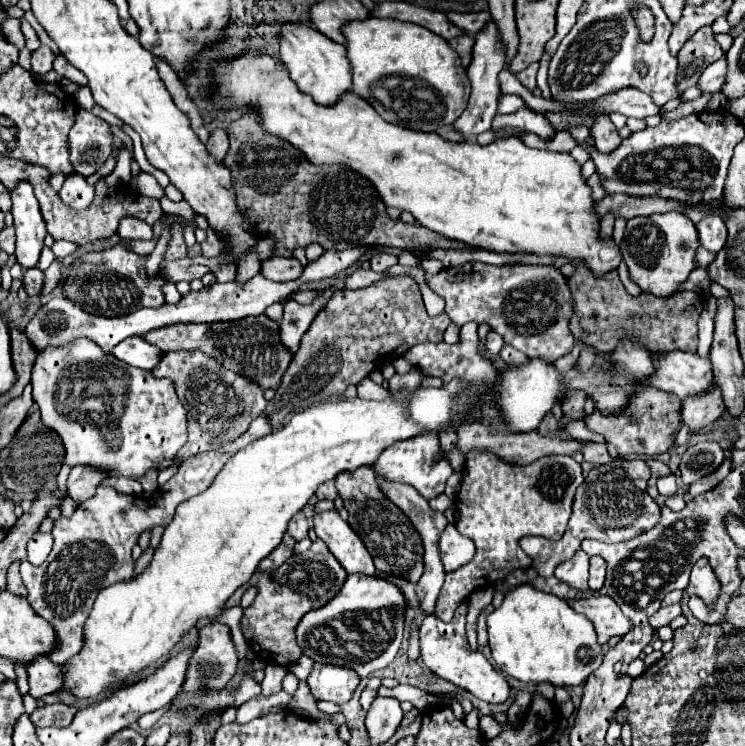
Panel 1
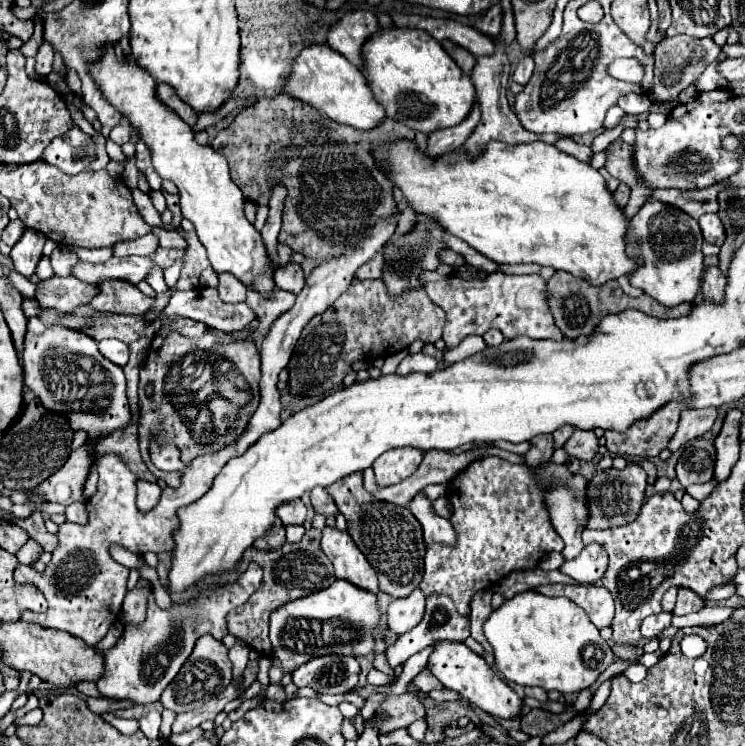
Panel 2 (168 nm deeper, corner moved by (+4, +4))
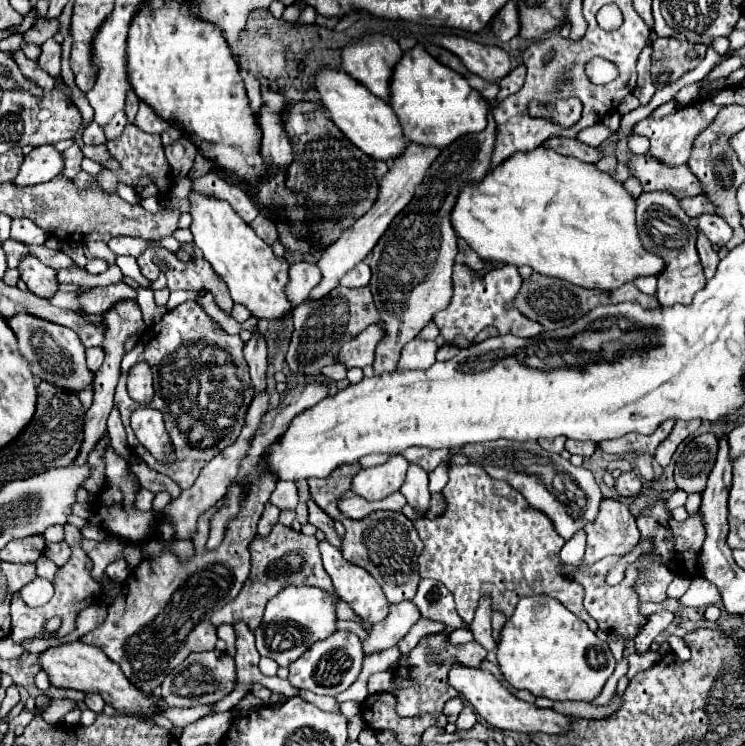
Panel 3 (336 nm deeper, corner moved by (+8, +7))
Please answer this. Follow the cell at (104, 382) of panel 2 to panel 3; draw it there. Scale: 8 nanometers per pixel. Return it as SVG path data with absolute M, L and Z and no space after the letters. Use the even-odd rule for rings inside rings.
M17 313L9 317L7 323L17 337L21 357L31 365L31 373L37 379L47 381L49 385L55 385L55 387L63 387L73 393L81 393L85 387L93 385L95 373L87 367L85 347L73 329L55 325L51 321L33 317L29 313Z

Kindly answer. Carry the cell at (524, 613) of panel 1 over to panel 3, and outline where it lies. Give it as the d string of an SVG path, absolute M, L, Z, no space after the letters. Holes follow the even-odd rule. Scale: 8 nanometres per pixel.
M535 595L535 597L523 597L513 615L507 617L497 643L497 663L501 667L503 677L509 681L515 689L527 689L535 697L549 697L553 701L591 701L605 685L605 681L611 677L615 669L615 659L609 651L609 647L581 621L571 613L565 605L561 605L553 597Z

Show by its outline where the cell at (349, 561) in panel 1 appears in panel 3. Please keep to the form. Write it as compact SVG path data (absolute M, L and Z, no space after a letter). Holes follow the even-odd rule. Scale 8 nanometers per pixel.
M323 539L323 541L319 543L319 549L321 549L321 557L323 557L323 567L325 567L325 571L329 573L331 581L333 581L333 587L335 587L335 591L339 593L339 597L341 597L343 601L347 601L347 603L351 605L351 609L353 609L357 615L361 615L365 621L369 621L369 623L381 621L381 619L389 613L389 601L385 599L385 595L383 595L379 583L373 581L373 577L371 577L365 569L361 569L359 565L349 563L349 561L343 557L341 549L335 547L335 545L331 545L327 539Z

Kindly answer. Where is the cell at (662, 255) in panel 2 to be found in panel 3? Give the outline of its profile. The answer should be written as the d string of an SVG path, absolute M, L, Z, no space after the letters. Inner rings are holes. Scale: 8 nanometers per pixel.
M649 191L637 197L637 229L643 247L665 261L663 271L657 275L657 299L661 307L671 307L675 303L691 303L693 295L705 287L703 267L695 249L695 221L677 205L677 197L673 197L671 193Z

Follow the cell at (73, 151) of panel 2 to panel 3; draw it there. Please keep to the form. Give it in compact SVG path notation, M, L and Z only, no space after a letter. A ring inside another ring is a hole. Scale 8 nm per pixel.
M53 145L35 147L23 161L19 175L15 177L17 185L35 185L57 177L63 171L65 157Z

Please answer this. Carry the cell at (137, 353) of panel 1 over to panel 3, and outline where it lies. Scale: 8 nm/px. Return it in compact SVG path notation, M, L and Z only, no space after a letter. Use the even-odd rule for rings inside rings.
M89 347L87 349L87 365L89 365L89 369L97 371L103 365L103 361L105 361L105 351L101 347Z

